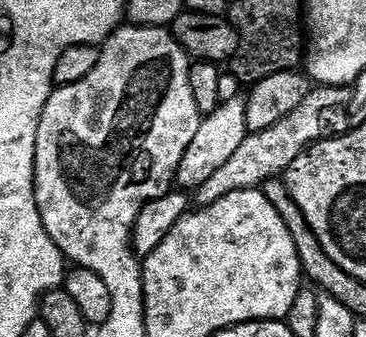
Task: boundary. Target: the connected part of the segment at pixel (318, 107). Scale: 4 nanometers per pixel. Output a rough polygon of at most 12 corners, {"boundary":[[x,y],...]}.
{"boundary":[[315,86],[284,117],[247,134],[197,202],[258,189],[327,138],[346,87]]}

